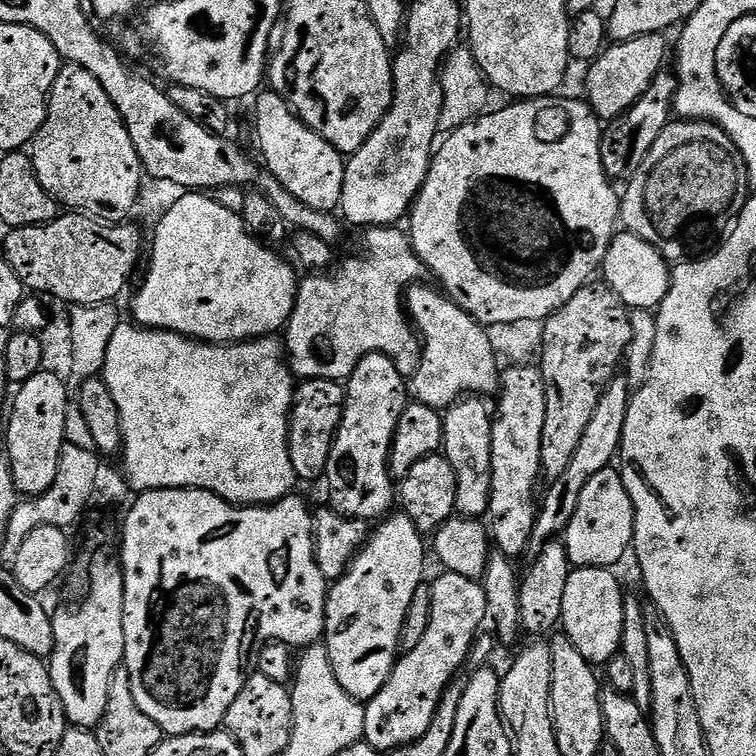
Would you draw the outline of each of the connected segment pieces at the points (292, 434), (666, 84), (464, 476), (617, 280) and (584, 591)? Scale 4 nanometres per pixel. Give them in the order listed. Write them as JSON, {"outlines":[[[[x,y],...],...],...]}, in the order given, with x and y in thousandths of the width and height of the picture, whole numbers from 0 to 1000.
{"outlines":[[[[402,503],[386,528],[386,552],[381,556],[384,611],[392,623],[393,636],[418,635],[434,622],[434,607],[444,570],[455,546],[455,508],[447,503]]],[[[874,93],[865,103],[865,108],[860,108],[854,124],[849,124],[849,130],[839,135],[839,140],[833,140],[817,157],[803,160],[794,181],[794,202],[796,220],[806,238],[829,241],[844,225],[844,220],[849,220],[854,204],[860,204],[860,193],[870,188],[870,177],[876,177],[876,172],[890,157],[896,119],[893,94]]],[[[610,526],[586,546],[587,586],[585,601],[606,632],[606,653],[601,659],[604,679],[620,685],[644,684],[651,647],[651,558],[652,541],[640,526]]],[[[829,304],[816,306],[802,331],[802,341],[796,351],[798,374],[817,389],[820,398],[832,410],[854,407],[866,410],[881,394],[884,381],[889,376],[885,345],[860,320],[844,315]]],[[[758,751],[749,765],[749,786],[743,786],[741,825],[745,840],[759,849],[770,870],[786,881],[802,881],[820,866],[823,849],[823,802],[828,787],[808,751]]]]}

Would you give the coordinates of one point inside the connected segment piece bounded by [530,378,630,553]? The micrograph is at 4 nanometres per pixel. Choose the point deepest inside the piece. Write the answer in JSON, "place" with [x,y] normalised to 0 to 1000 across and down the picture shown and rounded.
{"place":[794,590]}

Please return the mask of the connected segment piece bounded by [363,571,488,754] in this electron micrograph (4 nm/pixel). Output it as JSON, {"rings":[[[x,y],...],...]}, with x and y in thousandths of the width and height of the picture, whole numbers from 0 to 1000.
{"rings":[[[583,755],[581,761],[569,772],[569,828],[563,828],[558,849],[525,872],[511,907],[481,931],[480,983],[499,989],[504,997],[517,997],[522,989],[553,981],[553,976],[569,966],[569,955],[574,955],[587,915],[610,893],[608,882],[612,885],[618,880],[624,852],[636,840],[639,831],[635,829],[646,820],[636,769],[611,765],[611,759],[599,757]]]}

